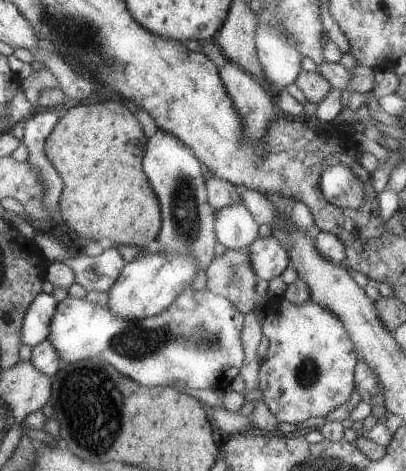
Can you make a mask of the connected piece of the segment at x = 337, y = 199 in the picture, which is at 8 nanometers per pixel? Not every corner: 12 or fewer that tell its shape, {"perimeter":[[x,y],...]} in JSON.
{"perimeter":[[341,162],[323,169],[323,197],[342,210],[358,210],[362,179]]}

